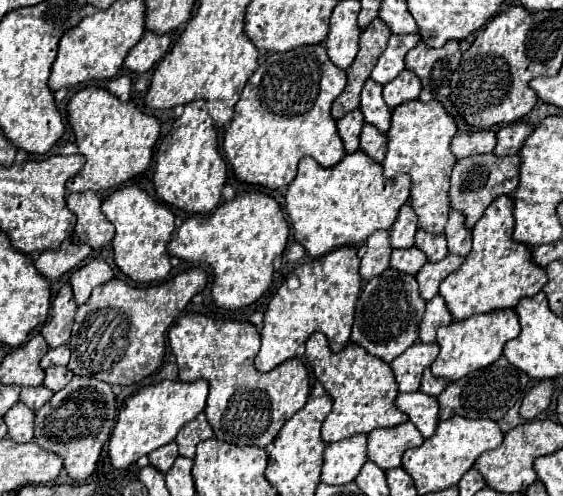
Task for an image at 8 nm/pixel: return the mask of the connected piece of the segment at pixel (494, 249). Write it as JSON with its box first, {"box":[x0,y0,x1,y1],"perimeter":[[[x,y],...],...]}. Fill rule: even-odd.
{"box":[439,196,547,320],"perimeter":[[[499,196],[473,226],[471,252],[465,256],[461,268],[453,272],[453,276],[447,276],[439,286],[439,294],[443,296],[455,320],[465,320],[473,314],[491,314],[505,308],[515,308],[521,298],[533,296],[545,286],[547,274],[541,270],[541,266],[533,264],[529,248],[511,240],[513,226],[515,220],[511,196]]]}

